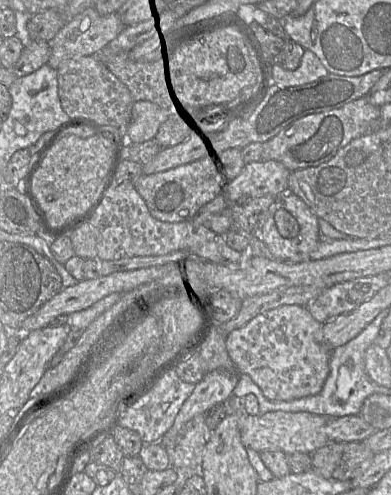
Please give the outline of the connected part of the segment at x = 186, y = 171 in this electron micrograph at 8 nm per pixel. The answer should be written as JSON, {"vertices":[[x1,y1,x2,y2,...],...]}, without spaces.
{"vertices":[[205,154,200,159,178,167,154,173,142,174,134,186,155,219,175,223,192,219,208,202,218,196,226,184,219,154]]}

